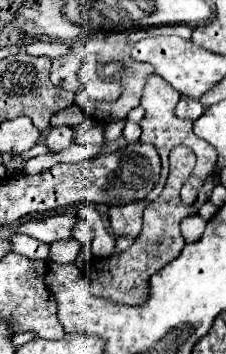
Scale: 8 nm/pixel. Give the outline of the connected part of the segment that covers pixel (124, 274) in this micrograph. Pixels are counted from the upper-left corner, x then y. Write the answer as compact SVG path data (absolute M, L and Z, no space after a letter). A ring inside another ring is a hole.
M177 146L171 150L169 162L171 162L171 172L169 172L167 184L165 184L161 196L147 204L147 208L143 212L143 230L137 236L137 240L133 242L133 246L117 256L95 258L93 262L91 260L87 262L87 268L83 274L89 280L89 290L93 296L113 300L117 304L129 304L129 306L143 304L149 298L149 278L155 274L157 266L165 266L183 250L185 240L181 238L179 222L187 216L199 214L199 210L193 206L181 204L179 190L195 166L195 156L189 148Z

